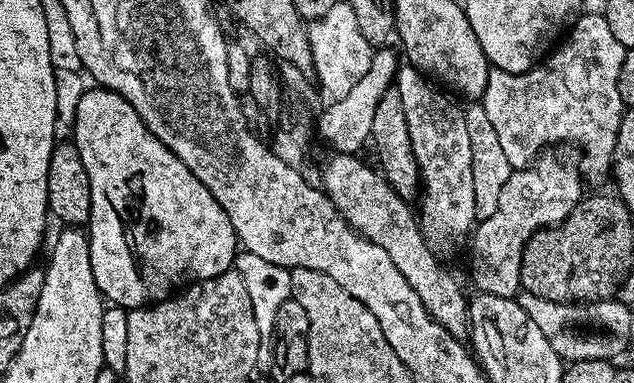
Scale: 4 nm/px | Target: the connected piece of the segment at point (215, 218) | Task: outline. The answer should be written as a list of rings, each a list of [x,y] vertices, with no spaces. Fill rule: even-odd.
[[[86,87],[83,98],[79,98],[79,108],[75,110],[75,122],[71,125],[71,132],[71,143],[79,150],[79,158],[83,158],[83,170],[87,170],[87,178],[91,182],[91,214],[87,225],[91,270],[95,274],[97,289],[110,305],[117,305],[126,310],[144,308],[158,300],[166,299],[174,290],[184,289],[199,280],[210,280],[234,267],[234,260],[239,253],[239,241],[231,226],[231,218],[223,214],[223,206],[215,202],[211,190],[207,190],[207,186],[203,186],[203,182],[199,182],[199,178],[195,178],[195,174],[191,174],[191,170],[183,166],[181,159],[170,148],[163,146],[163,142],[155,138],[155,134],[145,125],[135,106],[127,102],[127,98],[109,88]]]

